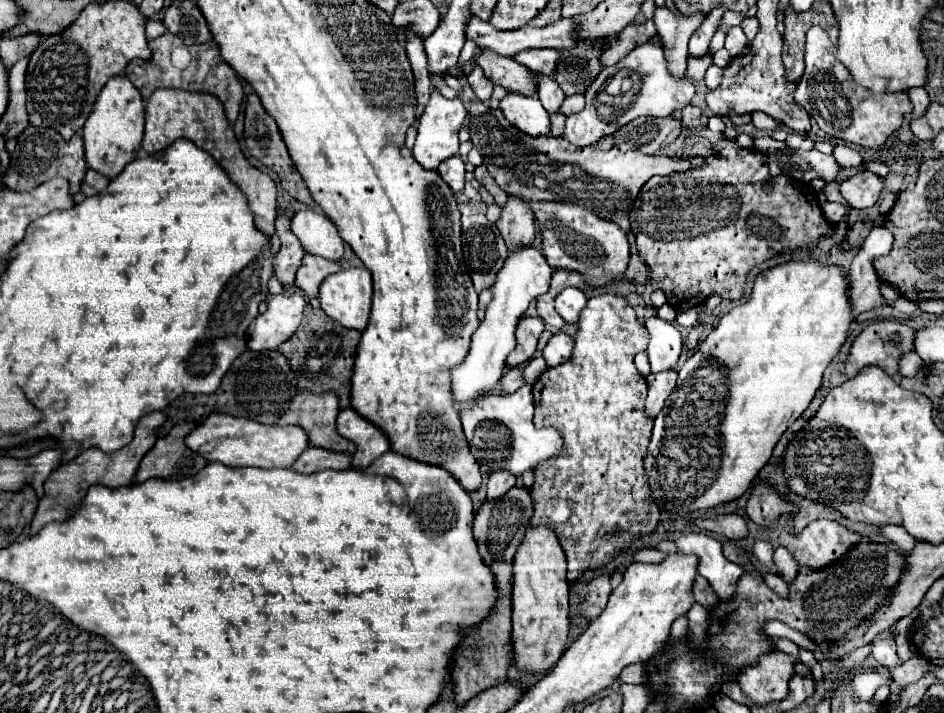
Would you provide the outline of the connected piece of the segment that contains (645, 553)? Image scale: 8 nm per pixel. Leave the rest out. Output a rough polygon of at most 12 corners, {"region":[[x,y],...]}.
{"region":[[641,549],[635,553],[637,561],[660,563],[667,557],[657,549]]}

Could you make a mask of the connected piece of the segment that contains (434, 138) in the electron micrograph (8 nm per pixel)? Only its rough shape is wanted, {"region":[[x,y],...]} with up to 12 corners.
{"region":[[433,91],[413,157],[429,171],[457,155],[467,111]]}

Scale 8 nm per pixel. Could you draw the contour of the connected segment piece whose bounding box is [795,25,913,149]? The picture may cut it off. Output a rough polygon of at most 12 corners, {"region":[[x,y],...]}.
{"region":[[807,33],[795,101],[831,137],[877,149],[913,111],[907,93],[873,95]]}

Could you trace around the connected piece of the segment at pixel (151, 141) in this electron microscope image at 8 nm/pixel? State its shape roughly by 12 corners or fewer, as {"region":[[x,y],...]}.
{"region":[[157,89],[143,149],[207,151],[275,233],[277,187],[243,157],[219,99]]}

